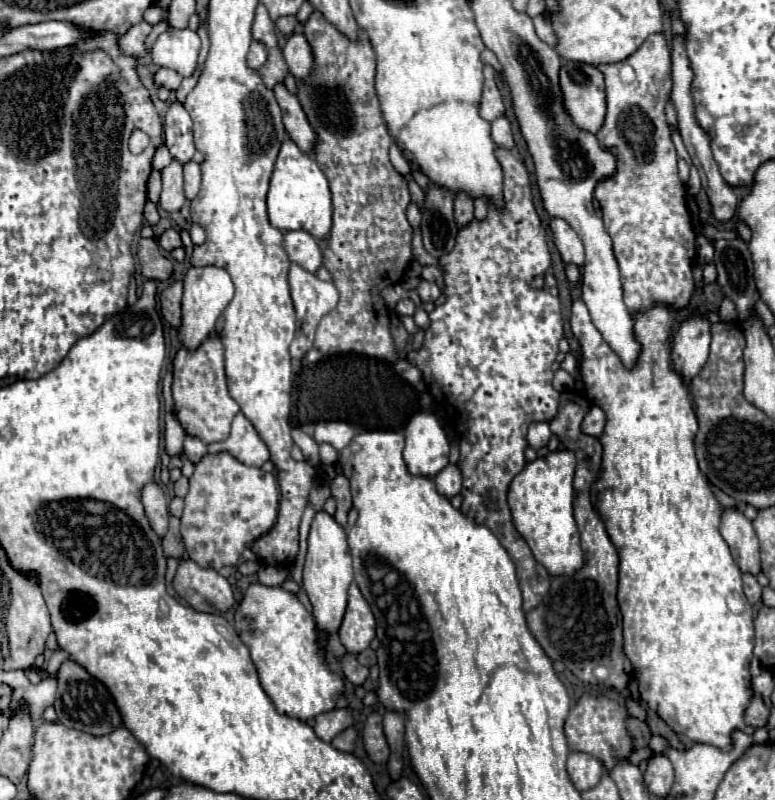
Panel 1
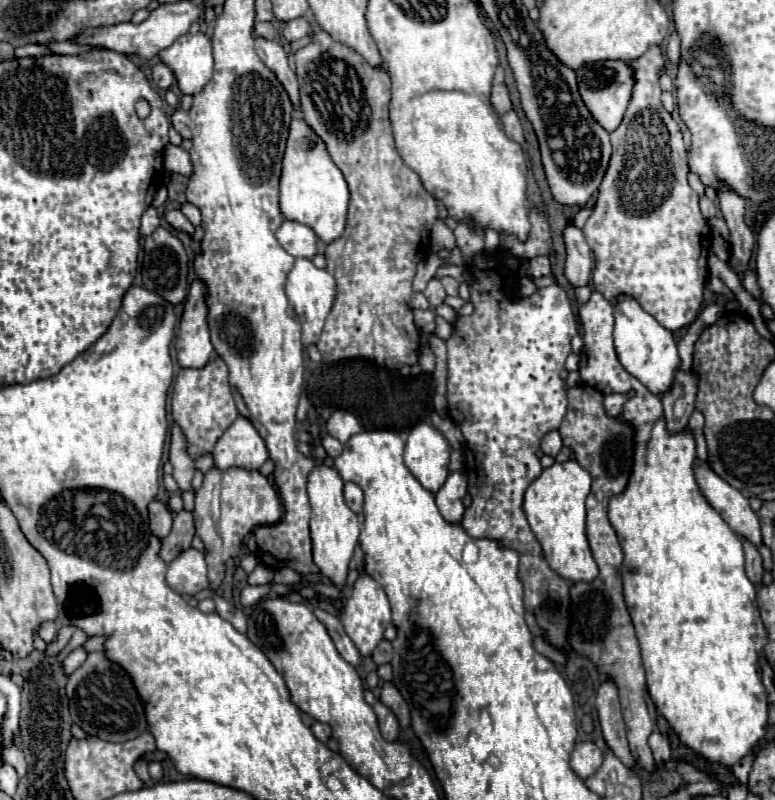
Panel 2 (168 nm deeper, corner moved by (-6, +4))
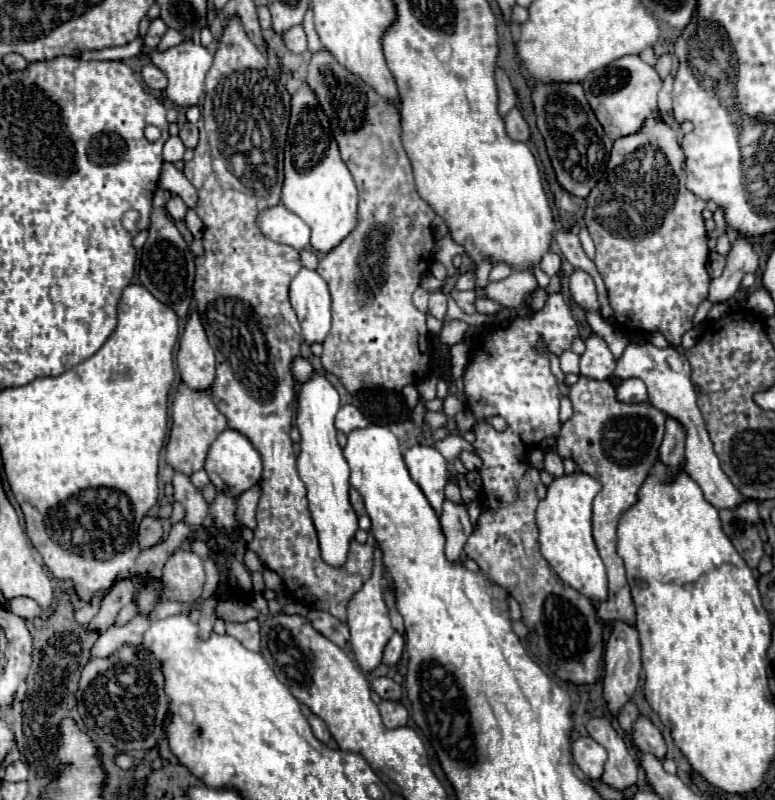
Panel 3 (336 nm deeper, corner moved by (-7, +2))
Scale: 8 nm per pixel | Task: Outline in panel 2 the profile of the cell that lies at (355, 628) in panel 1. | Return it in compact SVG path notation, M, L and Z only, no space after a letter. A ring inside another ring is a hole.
M360 575L352 587L350 597L346 599L346 607L344 607L344 631L346 635L354 641L354 645L358 647L358 651L368 657L374 647L382 641L384 629L390 625L390 605L386 599L386 593L382 591L382 587L370 577L370 575Z

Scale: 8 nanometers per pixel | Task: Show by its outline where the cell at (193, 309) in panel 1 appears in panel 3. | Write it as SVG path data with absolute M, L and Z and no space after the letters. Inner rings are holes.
M197 313L189 315L187 327L183 331L177 367L183 383L195 391L205 391L215 381L215 355Z

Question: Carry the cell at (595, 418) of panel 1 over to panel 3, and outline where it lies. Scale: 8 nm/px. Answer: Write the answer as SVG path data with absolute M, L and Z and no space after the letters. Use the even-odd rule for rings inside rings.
M637 377L623 379L623 381L619 381L619 387L617 387L617 399L623 403L645 403L647 401L647 387Z

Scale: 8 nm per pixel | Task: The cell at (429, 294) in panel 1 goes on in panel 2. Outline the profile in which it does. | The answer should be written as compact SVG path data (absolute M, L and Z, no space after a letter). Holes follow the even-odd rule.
M432 279L432 281L428 283L428 287L424 289L424 295L426 295L430 307L442 305L442 301L444 301L444 297L446 297L446 293L444 293L444 289L442 289L442 285L440 285L438 279Z

